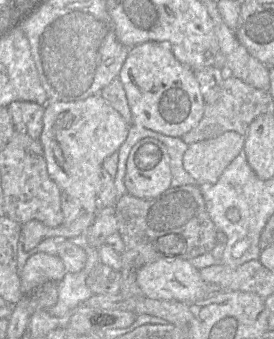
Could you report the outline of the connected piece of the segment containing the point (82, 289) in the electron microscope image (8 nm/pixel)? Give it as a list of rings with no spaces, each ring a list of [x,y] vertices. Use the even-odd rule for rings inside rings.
[[[87,255],[85,266],[81,271],[77,273],[67,272],[64,278],[57,282],[57,302],[47,310],[51,316],[66,319],[73,310],[93,295],[86,284],[86,279],[91,271]]]

